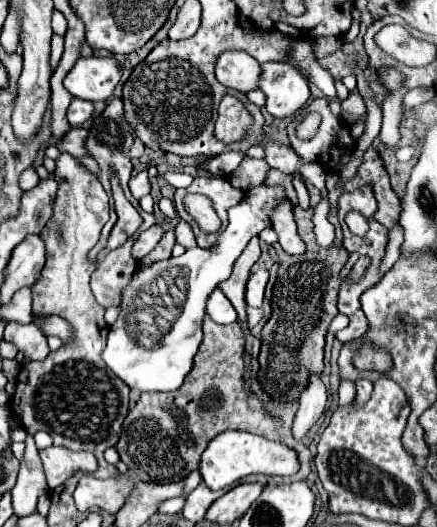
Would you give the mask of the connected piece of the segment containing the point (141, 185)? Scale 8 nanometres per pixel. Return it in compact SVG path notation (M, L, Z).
M144 170L130 178L130 190L132 190L132 196L136 200L140 200L142 196L150 194L150 180L148 180L148 174Z

